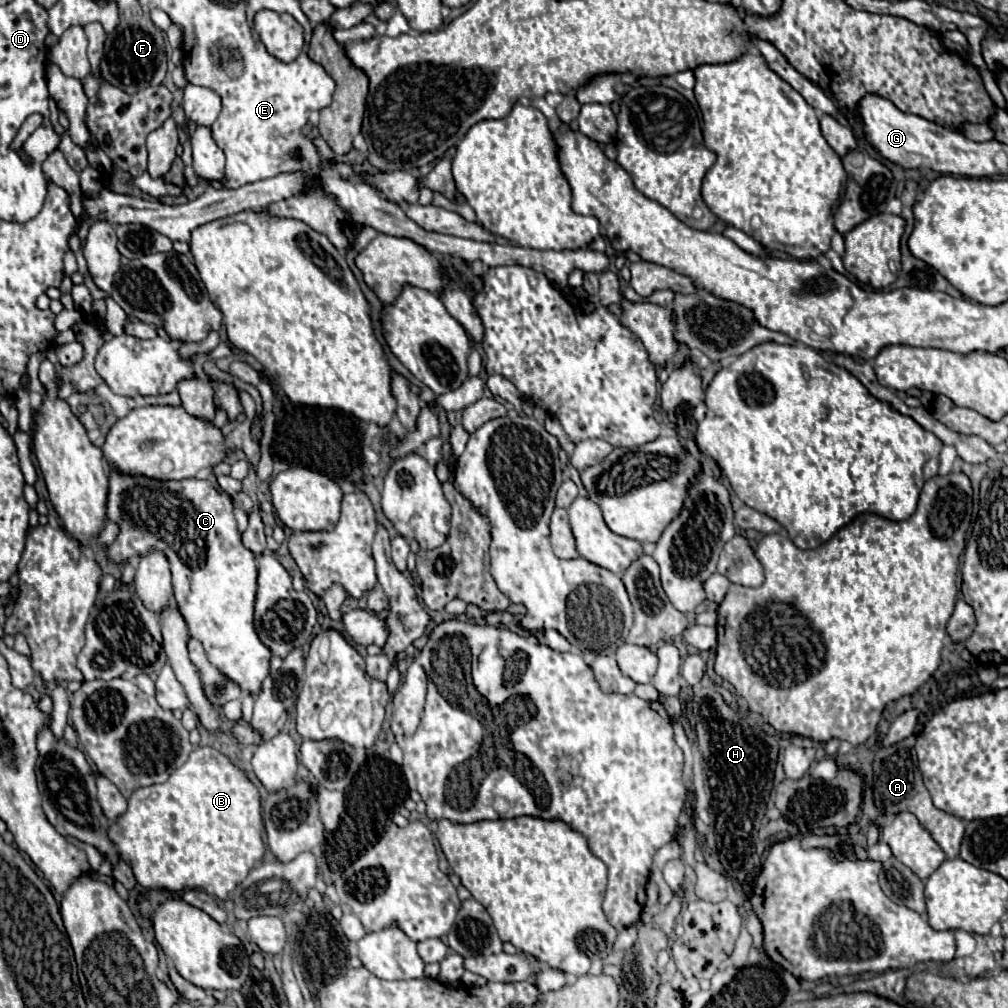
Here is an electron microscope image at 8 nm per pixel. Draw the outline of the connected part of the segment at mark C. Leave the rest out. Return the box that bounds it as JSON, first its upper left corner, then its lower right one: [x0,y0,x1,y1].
[107,471,271,695]

